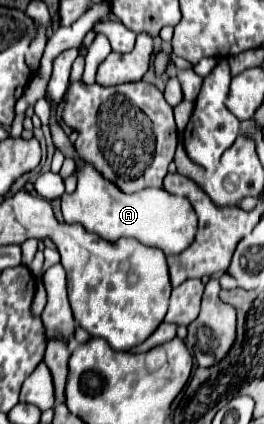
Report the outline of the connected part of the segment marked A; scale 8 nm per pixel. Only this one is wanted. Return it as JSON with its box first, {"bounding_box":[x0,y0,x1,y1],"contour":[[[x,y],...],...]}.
{"bounding_box":[62,163,198,255],"contour":[[[86,163],[78,167],[76,191],[72,195],[62,195],[62,215],[66,223],[78,223],[86,231],[92,231],[106,241],[132,237],[144,245],[162,249],[166,255],[184,251],[192,243],[198,225],[198,217],[188,199],[174,197],[164,189],[142,189],[126,195]]]}

